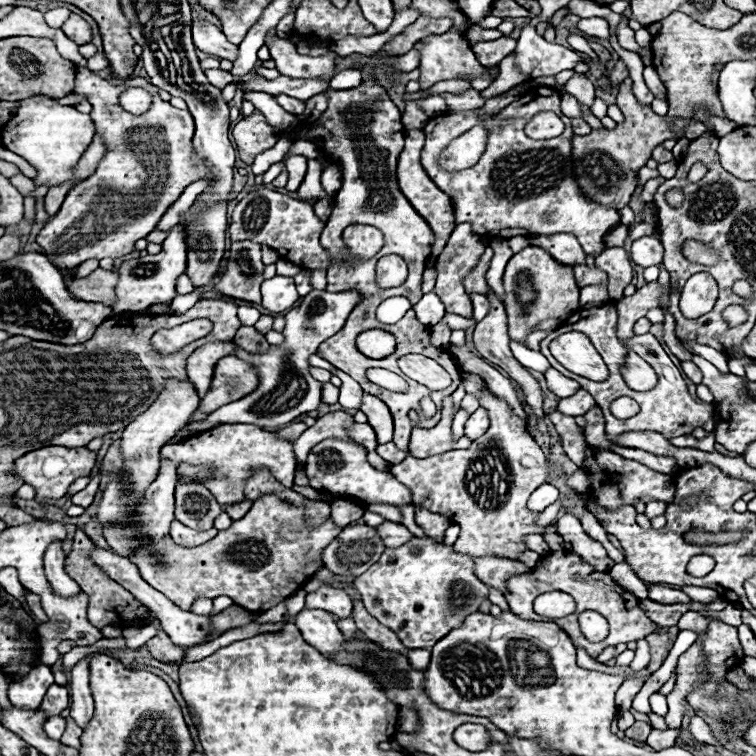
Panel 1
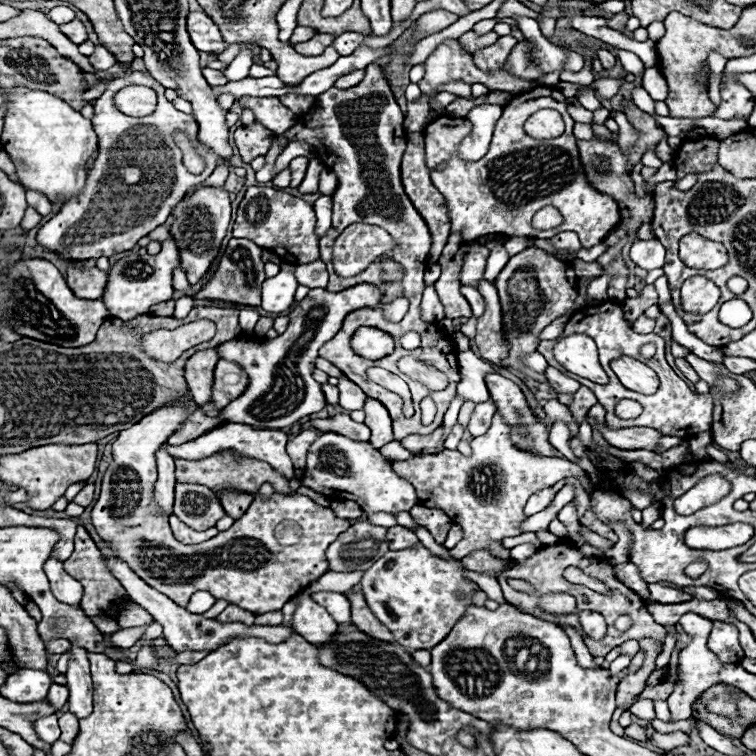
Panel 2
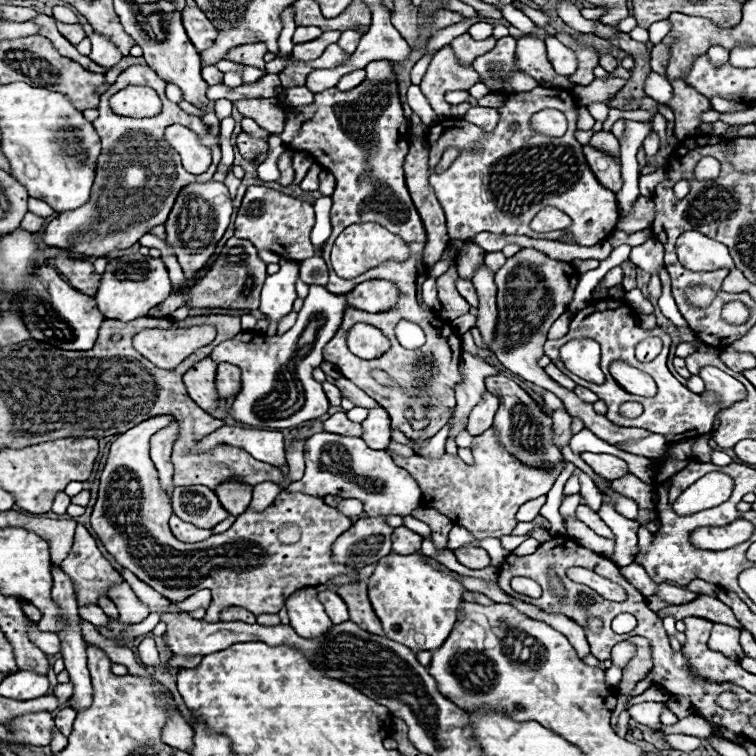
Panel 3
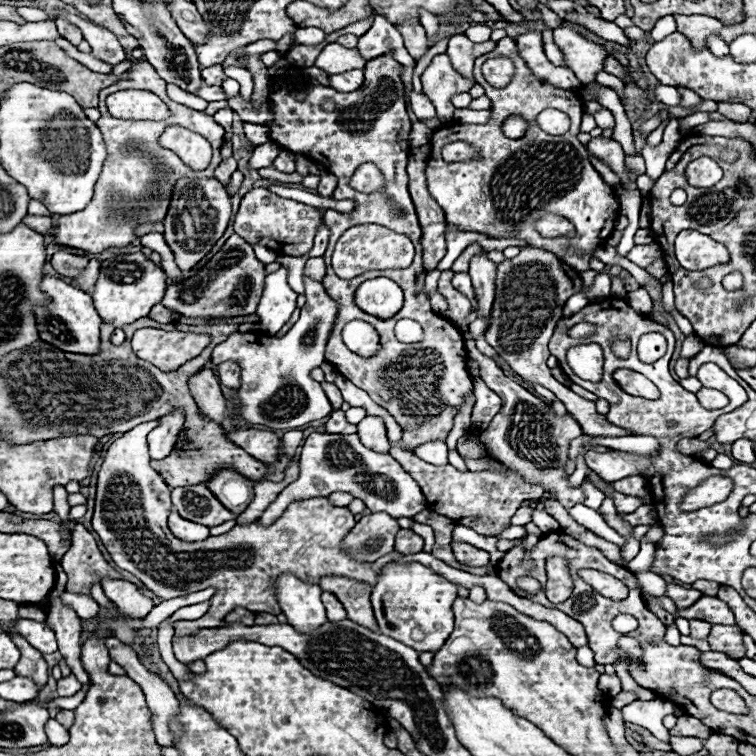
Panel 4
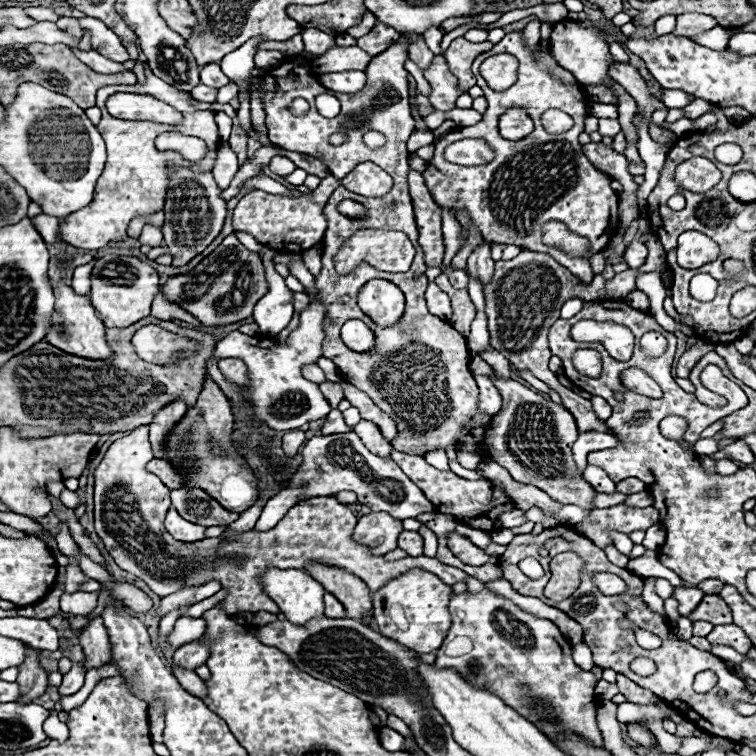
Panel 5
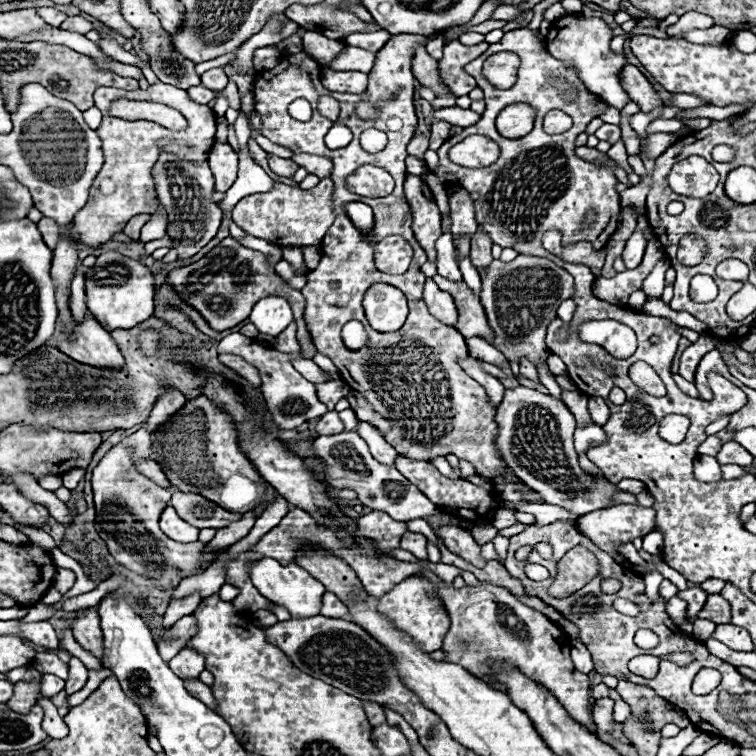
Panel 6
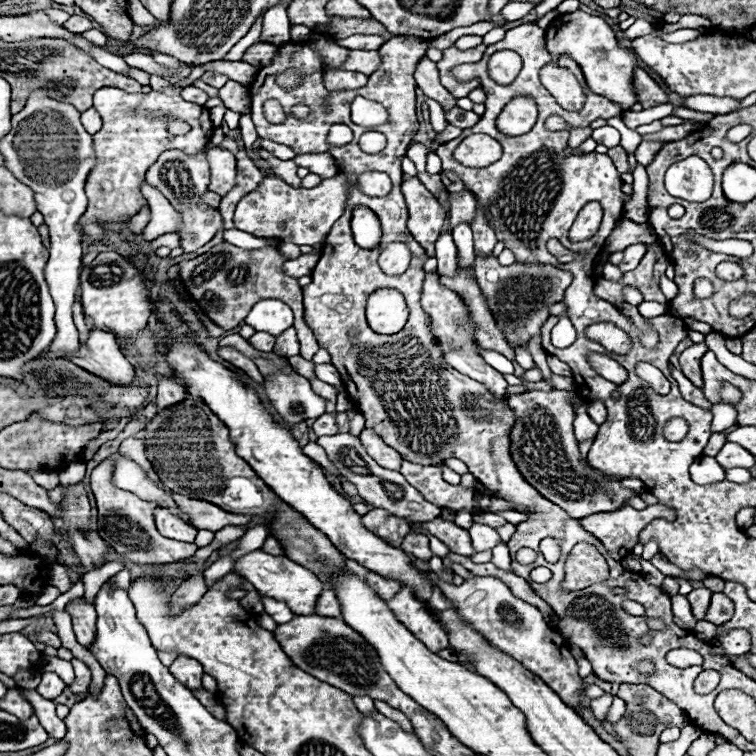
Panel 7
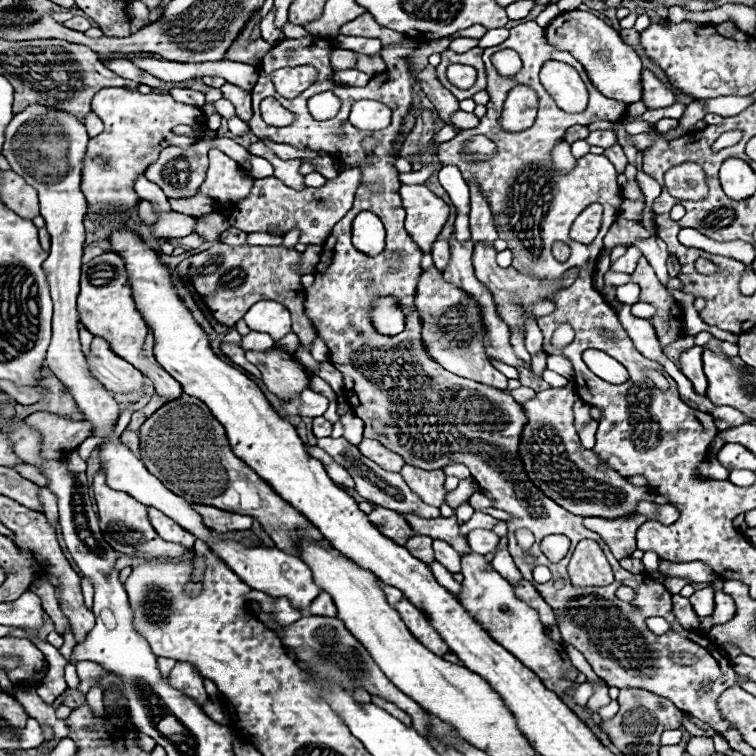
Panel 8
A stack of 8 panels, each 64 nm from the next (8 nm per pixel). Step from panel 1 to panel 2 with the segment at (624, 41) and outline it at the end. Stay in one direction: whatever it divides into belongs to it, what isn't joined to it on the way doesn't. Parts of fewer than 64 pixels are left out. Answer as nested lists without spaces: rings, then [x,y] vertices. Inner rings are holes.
[[[625,12],[616,13],[611,19],[607,19],[607,26],[613,30],[620,30],[620,32],[624,32],[624,34],[628,34],[628,36],[632,36],[630,32],[626,32],[625,24],[629,16]]]

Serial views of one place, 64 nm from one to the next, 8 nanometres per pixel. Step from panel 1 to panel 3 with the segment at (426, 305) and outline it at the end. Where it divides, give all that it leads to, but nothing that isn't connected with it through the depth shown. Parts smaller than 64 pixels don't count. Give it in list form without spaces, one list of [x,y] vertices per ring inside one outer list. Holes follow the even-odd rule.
[[[428,276],[422,284],[422,296],[424,296],[424,302],[428,304],[428,308],[438,314],[440,312],[440,302],[436,302],[436,278],[434,276]]]

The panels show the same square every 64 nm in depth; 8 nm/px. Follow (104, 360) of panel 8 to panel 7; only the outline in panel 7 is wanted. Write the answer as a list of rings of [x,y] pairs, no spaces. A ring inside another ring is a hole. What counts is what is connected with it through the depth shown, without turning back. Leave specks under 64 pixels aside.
[[[90,330],[88,342],[80,346],[80,354],[72,358],[80,368],[108,380],[116,386],[128,386],[136,380],[136,370],[120,352],[114,334]]]

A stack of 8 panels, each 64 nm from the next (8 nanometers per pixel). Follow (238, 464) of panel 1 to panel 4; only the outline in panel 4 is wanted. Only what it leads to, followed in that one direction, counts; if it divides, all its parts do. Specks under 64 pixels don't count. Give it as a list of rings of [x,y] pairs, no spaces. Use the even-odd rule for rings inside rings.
[[[238,430],[238,432],[230,432],[226,434],[226,438],[230,442],[234,442],[236,446],[244,448],[250,456],[254,456],[256,460],[266,460],[276,462],[278,460],[278,448],[280,448],[280,440],[274,432],[262,432],[262,430]]]

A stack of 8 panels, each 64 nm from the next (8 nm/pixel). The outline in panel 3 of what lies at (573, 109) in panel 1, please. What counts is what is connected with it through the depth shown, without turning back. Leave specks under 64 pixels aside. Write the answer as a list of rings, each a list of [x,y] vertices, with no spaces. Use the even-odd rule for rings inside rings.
[[[580,106],[580,110],[578,110],[578,128],[580,130],[592,130],[594,122],[596,120],[590,116],[590,112],[584,106]]]

